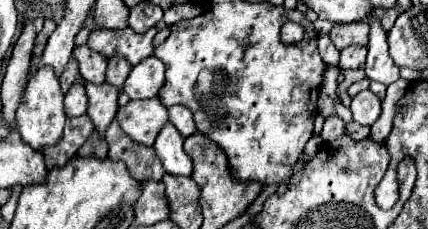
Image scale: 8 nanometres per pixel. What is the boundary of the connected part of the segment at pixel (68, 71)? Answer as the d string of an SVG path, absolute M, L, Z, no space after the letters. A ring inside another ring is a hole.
M70 60L64 68L64 72L60 74L60 84L62 84L62 92L66 94L70 90L70 86L74 86L76 82L84 84L84 78L80 76L80 70L78 70L78 64L76 60Z

